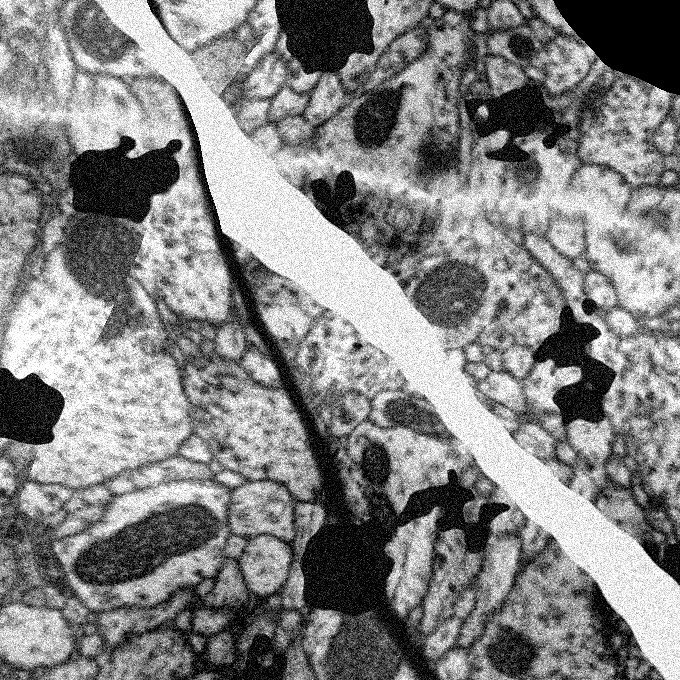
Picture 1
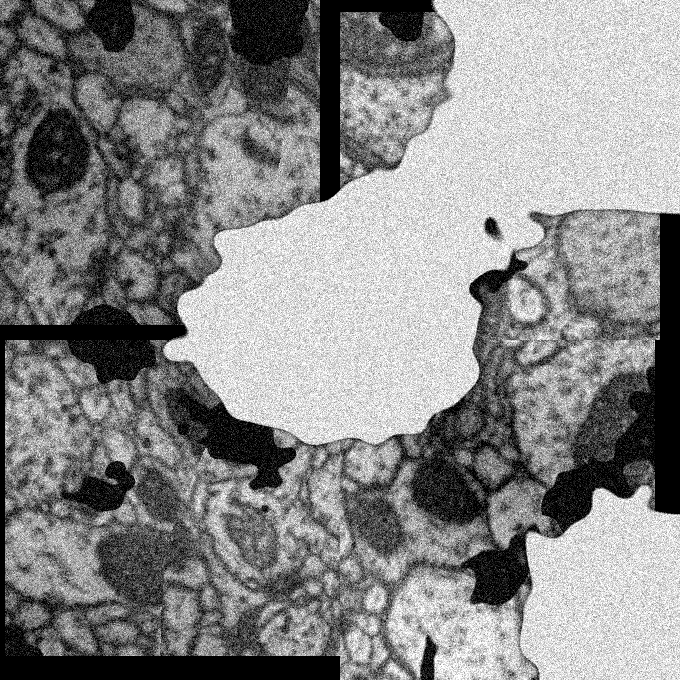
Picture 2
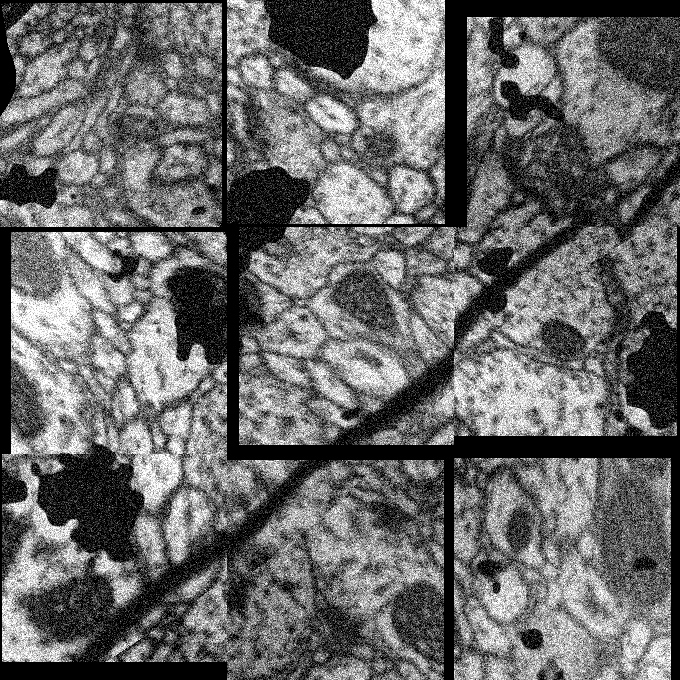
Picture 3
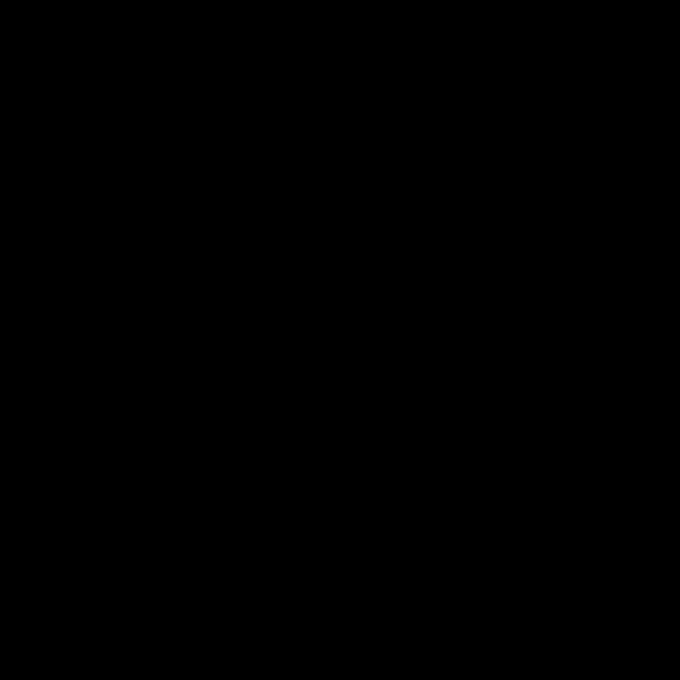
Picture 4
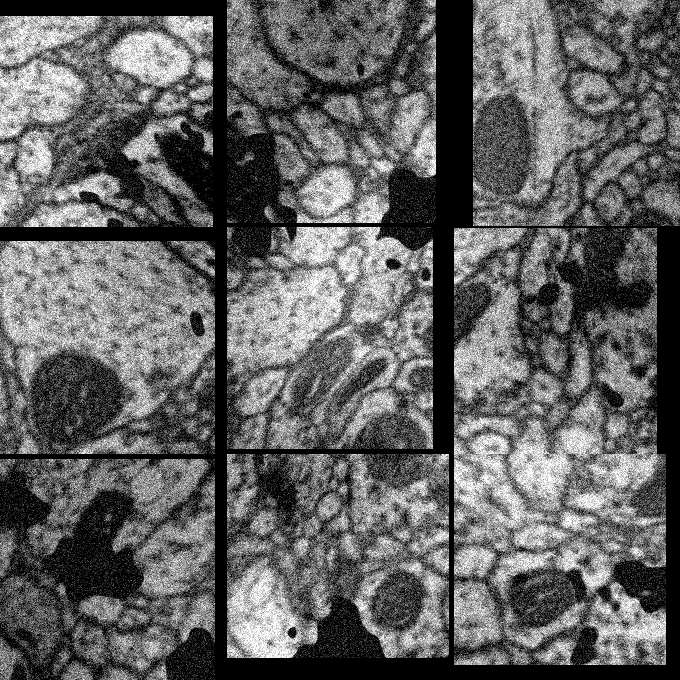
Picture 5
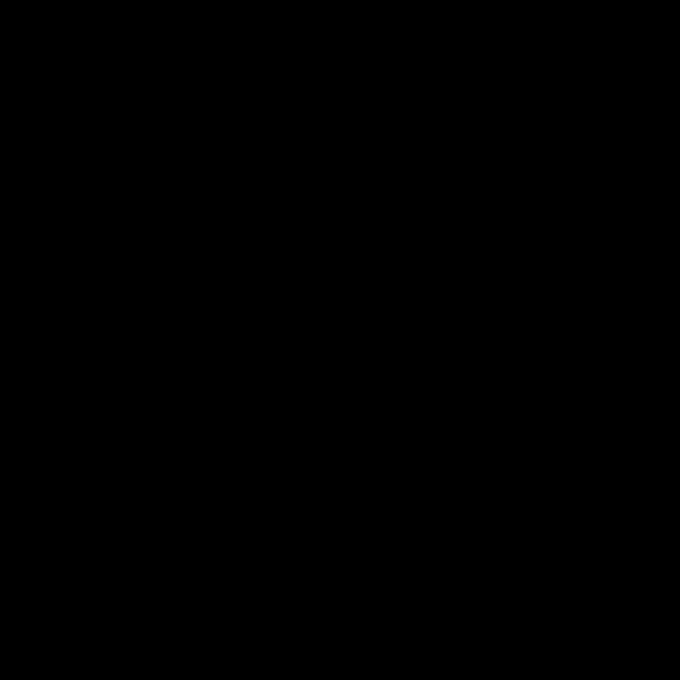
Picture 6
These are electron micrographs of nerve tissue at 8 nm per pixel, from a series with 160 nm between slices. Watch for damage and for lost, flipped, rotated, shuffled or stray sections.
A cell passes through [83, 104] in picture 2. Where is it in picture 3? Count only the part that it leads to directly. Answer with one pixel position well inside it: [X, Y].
[488, 636]

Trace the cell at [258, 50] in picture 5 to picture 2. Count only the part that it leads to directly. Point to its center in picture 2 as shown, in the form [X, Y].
[440, 510]

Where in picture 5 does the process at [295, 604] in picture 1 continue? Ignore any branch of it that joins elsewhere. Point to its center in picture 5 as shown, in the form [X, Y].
[349, 261]

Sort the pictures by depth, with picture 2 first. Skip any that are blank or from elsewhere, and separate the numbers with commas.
2, 3, 5, 1

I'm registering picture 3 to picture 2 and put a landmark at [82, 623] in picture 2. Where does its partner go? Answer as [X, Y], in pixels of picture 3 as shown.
[124, 318]

